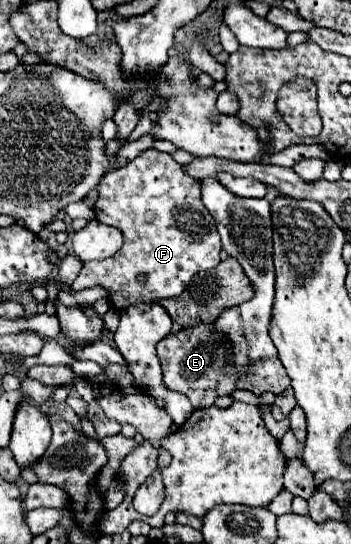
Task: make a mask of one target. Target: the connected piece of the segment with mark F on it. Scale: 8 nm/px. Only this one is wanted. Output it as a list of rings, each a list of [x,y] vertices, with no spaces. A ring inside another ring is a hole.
[[[148,148],[140,152],[126,166],[110,170],[102,176],[98,184],[98,200],[94,204],[96,220],[116,226],[124,234],[124,246],[112,258],[102,262],[86,262],[78,274],[78,278],[70,284],[70,292],[86,290],[100,286],[108,292],[108,300],[116,310],[126,310],[132,304],[140,302],[156,302],[162,298],[178,298],[186,284],[204,270],[210,270],[220,264],[220,234],[216,230],[216,222],[206,210],[202,202],[202,184],[200,180],[188,176],[184,164],[178,164],[172,154]],[[138,274],[146,274],[146,282],[140,284],[136,280]]]

